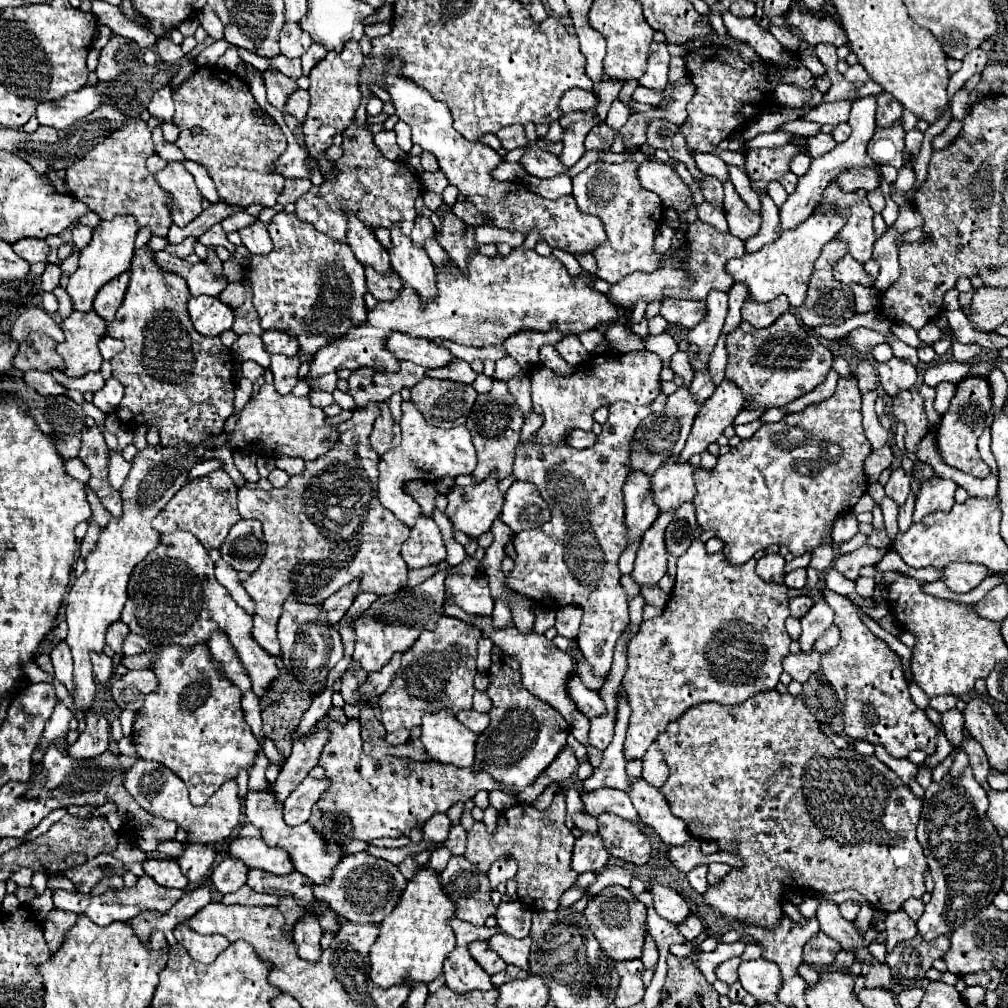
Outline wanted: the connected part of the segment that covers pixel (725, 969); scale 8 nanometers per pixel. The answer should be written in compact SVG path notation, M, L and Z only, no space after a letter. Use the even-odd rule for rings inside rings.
M730 958L726 962L722 962L718 968L716 968L716 976L718 980L726 982L726 984L734 984L738 980L738 964L740 964L740 958Z

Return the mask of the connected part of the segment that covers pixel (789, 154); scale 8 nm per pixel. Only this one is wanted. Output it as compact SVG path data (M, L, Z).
M798 136L780 148L750 148L744 152L744 170L756 194L766 194L772 180L782 180L790 172L794 156L802 154L806 136Z

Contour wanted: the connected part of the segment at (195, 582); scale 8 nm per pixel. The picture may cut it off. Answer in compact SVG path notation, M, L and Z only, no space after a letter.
M190 532L162 534L160 544L136 564L128 582L128 602L122 612L122 622L130 632L144 636L154 648L174 644L194 648L198 644L208 644L210 636L220 630L236 648L256 696L264 696L270 682L278 676L276 660L248 636L252 616L244 612L216 580L212 558Z

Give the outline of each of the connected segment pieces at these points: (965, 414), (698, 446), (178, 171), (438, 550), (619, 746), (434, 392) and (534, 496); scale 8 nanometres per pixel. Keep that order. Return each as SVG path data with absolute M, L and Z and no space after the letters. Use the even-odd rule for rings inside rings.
M968 376L956 384L956 394L950 402L948 412L942 416L936 432L936 444L938 444L940 456L948 466L958 468L966 474L972 474L976 478L990 476L990 466L980 458L980 452L976 448L976 442L986 426L986 416L990 408L992 408L992 392L986 378Z
M722 380L722 384L714 390L714 394L700 406L692 432L686 440L684 450L678 456L678 462L688 462L690 456L704 452L712 442L716 442L722 436L722 430L732 424L736 414L744 408L744 396L740 396L740 390L736 384Z
M168 162L166 168L156 174L156 180L174 196L174 224L184 228L188 222L202 214L202 194L194 182L194 176L182 166L182 162Z
M420 516L410 532L410 538L402 544L402 558L408 568L432 566L446 558L446 546L436 522L430 516Z
M626 694L618 696L618 716L616 716L616 732L610 746L604 750L602 764L594 770L590 778L582 782L582 790L594 792L602 786L612 786L618 790L628 792L628 776L626 776L626 758L624 758L624 742L626 742L626 728L630 718L630 704Z
M424 378L412 390L412 402L424 414L426 422L438 428L462 426L478 396L470 384L452 380Z
M516 480L508 488L504 498L506 502L504 502L500 518L504 520L506 526L510 526L514 534L528 528L538 528L550 520L548 504L532 482Z

